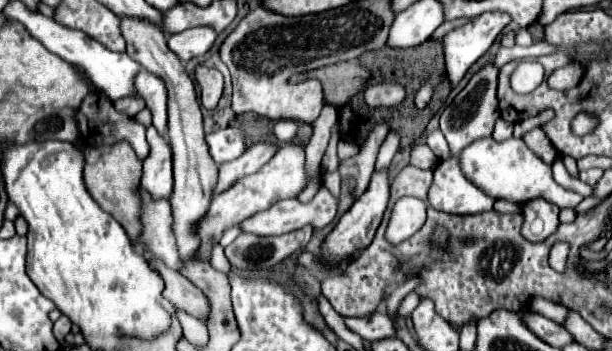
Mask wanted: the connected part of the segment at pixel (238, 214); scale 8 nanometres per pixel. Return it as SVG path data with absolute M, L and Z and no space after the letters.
M285 143L277 151L277 155L273 155L273 159L269 163L265 163L265 167L261 171L257 171L257 175L249 175L249 177L237 181L231 189L217 193L213 197L209 215L205 215L205 219L201 219L201 227L199 227L201 255L205 255L205 259L209 257L211 245L221 239L221 233L227 227L241 223L241 221L253 217L255 213L273 207L273 203L277 203L281 199L297 197L307 187L307 181L309 181L309 175L307 175L307 165L305 165L305 149L295 143Z

